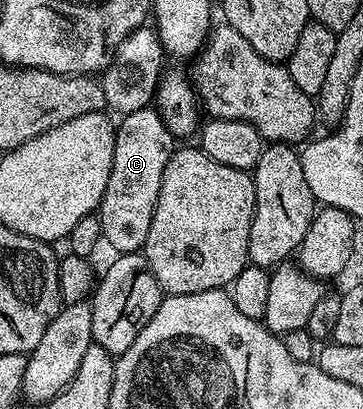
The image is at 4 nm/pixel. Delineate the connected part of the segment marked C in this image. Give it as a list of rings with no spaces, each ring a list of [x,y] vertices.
[[[151,106],[119,120],[110,181],[106,181],[106,193],[98,208],[100,234],[103,242],[113,247],[113,252],[136,253],[143,248],[150,233],[158,189],[162,189],[162,173],[174,150],[172,143],[174,136],[164,127],[159,111]]]

